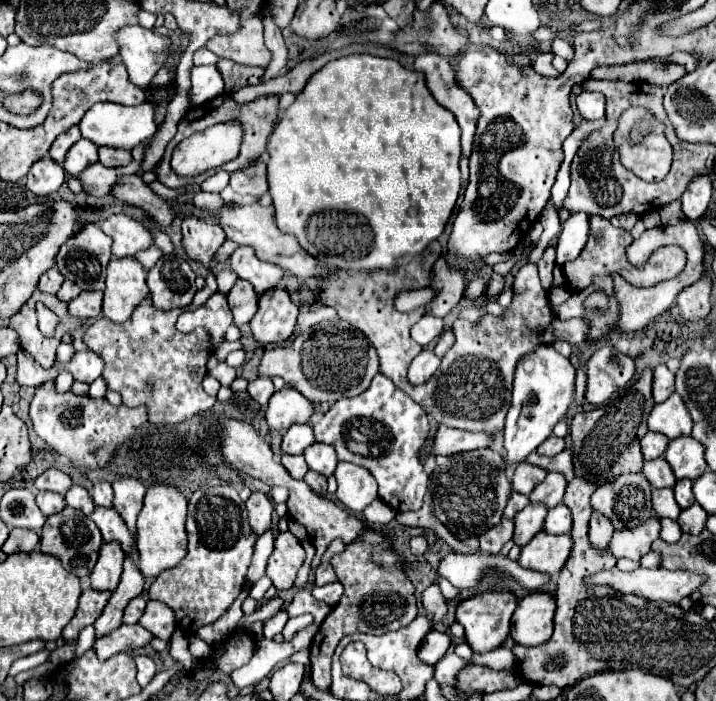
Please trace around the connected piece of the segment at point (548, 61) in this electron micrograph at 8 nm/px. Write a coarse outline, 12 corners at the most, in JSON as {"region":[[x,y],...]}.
{"region":[[540,54],[534,68],[542,76],[558,77],[552,54]]}

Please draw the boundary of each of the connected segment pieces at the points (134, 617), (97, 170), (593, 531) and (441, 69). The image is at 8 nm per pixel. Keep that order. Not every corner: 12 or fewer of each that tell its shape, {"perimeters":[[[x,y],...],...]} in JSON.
{"perimeters":[[[142,596],[130,600],[124,610],[124,622],[140,620],[146,600]],[[144,142],[132,150],[124,168],[106,168],[100,162],[78,174],[82,190],[96,198],[108,196],[122,176],[136,174]],[[592,512],[590,542],[606,552],[614,532],[612,522]],[[426,50],[414,68],[438,104],[456,116],[462,158],[468,160],[480,116],[458,86],[452,64]]]}

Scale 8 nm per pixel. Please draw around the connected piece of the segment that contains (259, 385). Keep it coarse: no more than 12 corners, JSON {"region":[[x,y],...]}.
{"region":[[270,378],[248,382],[248,394],[264,406],[274,394]]}

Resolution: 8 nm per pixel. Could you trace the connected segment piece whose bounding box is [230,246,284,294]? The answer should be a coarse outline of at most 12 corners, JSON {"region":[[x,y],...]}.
{"region":[[250,246],[236,248],[230,268],[258,294],[278,286],[284,274],[260,262]]}

